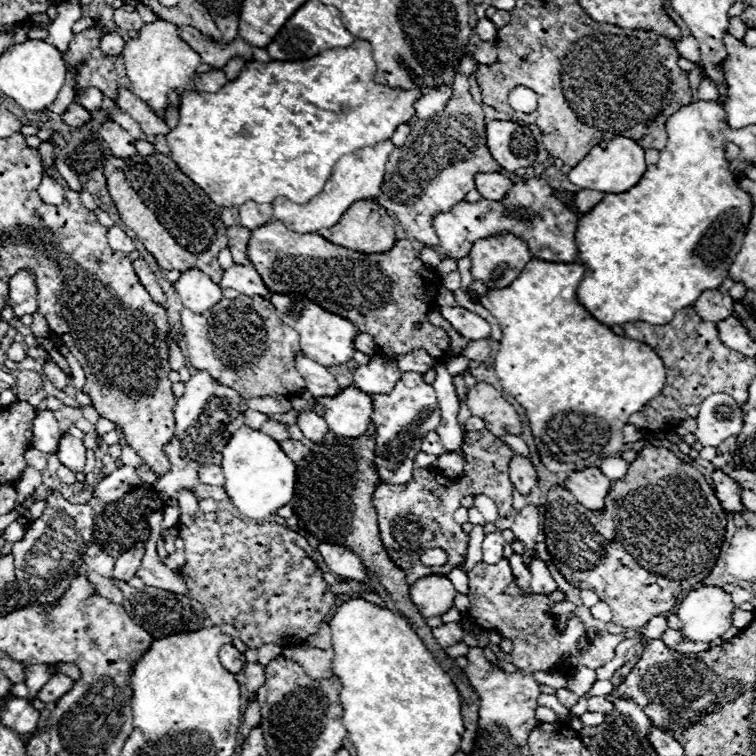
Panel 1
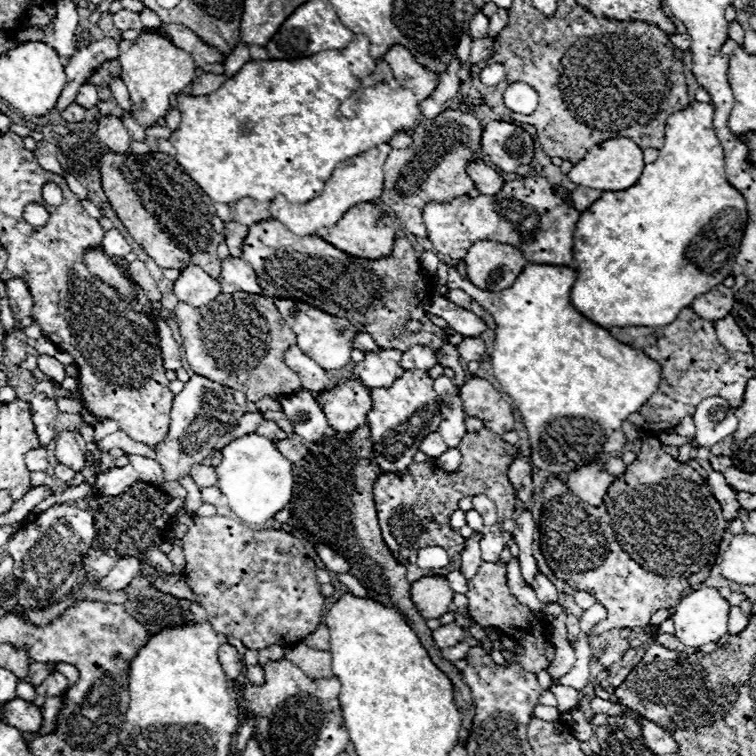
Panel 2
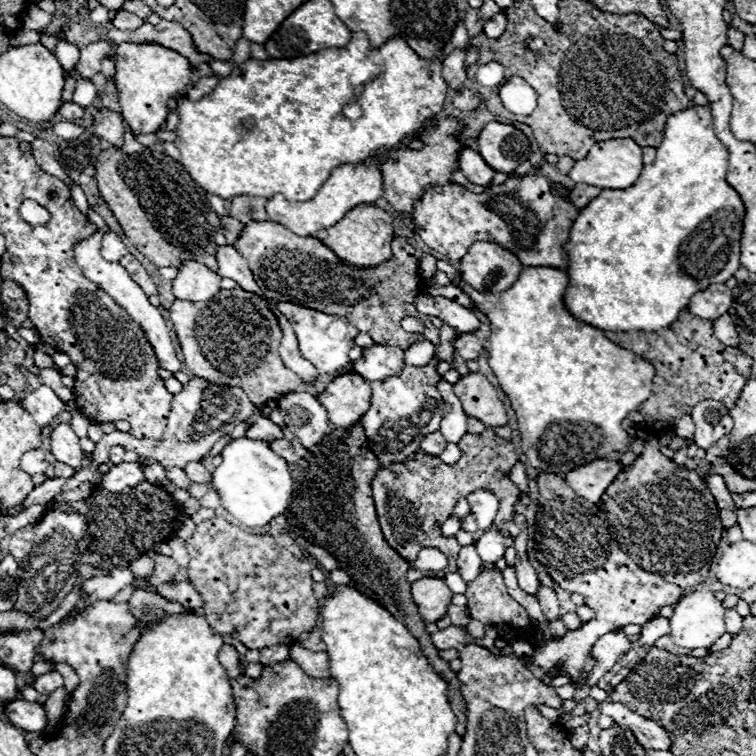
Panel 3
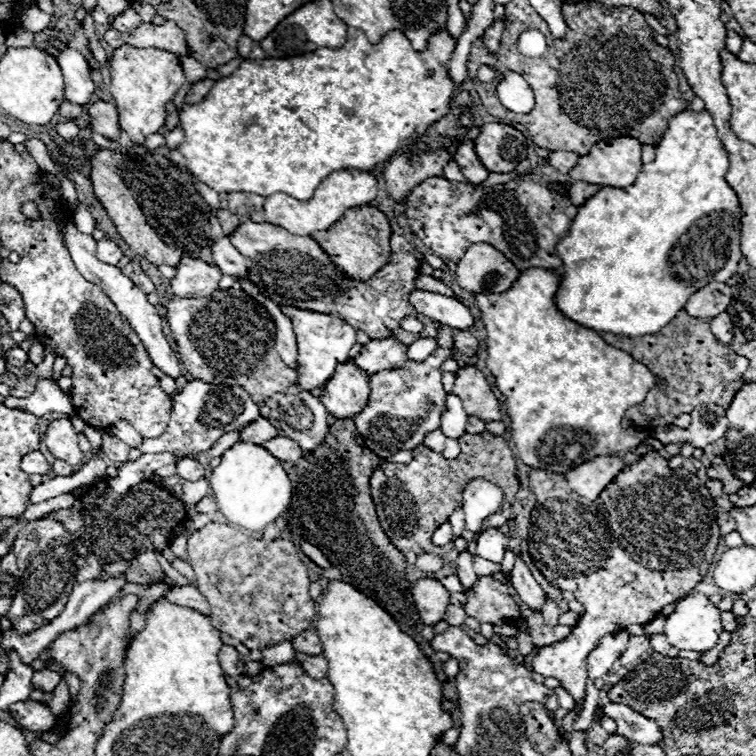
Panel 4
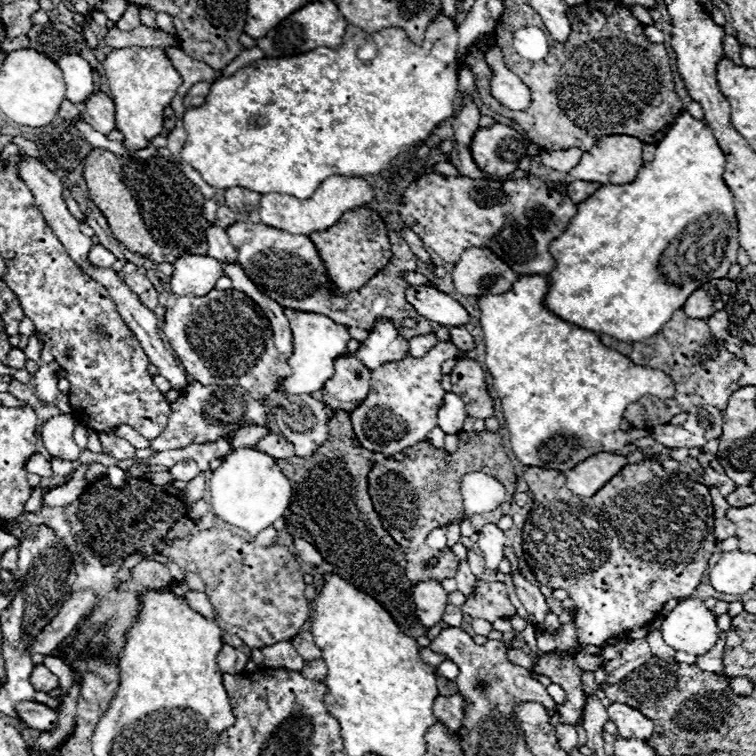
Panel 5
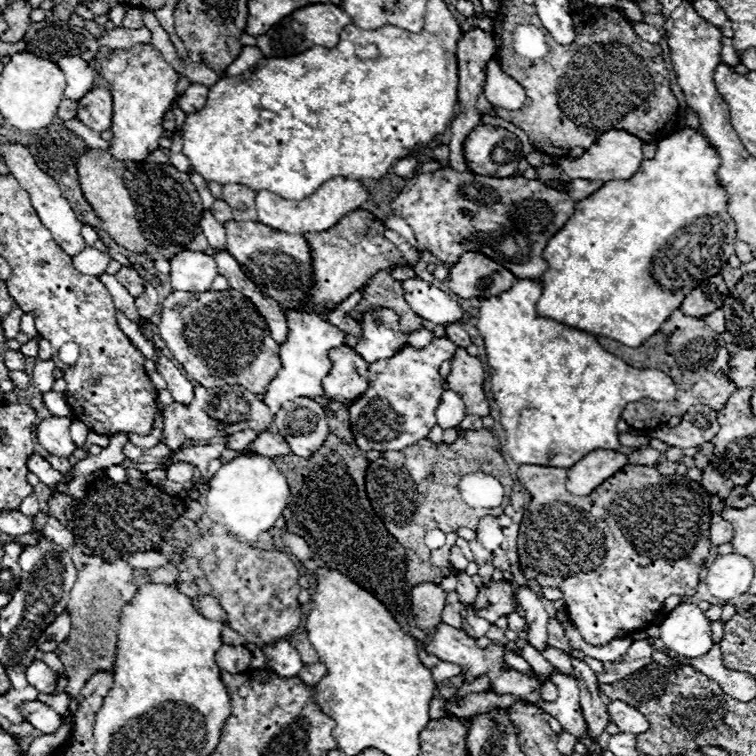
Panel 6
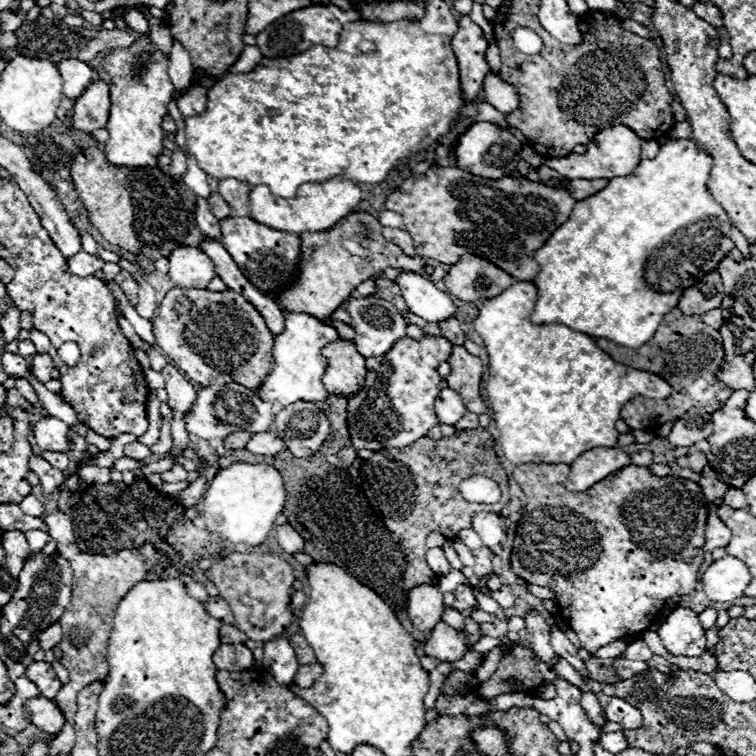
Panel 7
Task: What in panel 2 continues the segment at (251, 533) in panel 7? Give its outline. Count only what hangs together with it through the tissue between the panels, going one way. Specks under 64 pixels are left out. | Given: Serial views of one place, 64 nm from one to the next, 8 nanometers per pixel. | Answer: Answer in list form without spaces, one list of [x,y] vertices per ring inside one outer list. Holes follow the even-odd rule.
[[[250,432],[232,440],[220,452],[224,458],[222,464],[216,466],[216,472],[220,474],[218,488],[228,498],[230,510],[240,520],[250,526],[262,526],[268,518],[272,518],[290,502],[294,488],[292,464],[278,452],[276,444],[270,438]]]

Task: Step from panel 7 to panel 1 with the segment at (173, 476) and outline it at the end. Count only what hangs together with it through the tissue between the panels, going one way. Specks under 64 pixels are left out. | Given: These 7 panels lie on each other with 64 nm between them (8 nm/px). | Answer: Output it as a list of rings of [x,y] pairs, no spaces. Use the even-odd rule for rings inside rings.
[[[216,464],[202,466],[198,478],[200,478],[200,482],[210,484],[210,486],[224,486],[224,474],[222,474],[222,468],[216,466]]]

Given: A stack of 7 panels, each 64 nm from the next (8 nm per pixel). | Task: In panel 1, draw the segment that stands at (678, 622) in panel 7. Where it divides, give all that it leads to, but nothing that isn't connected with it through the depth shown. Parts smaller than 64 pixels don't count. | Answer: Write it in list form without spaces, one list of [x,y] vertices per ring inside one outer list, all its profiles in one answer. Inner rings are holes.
[[[702,586],[692,590],[678,606],[682,622],[680,632],[692,642],[712,642],[732,626],[734,602],[720,586]]]

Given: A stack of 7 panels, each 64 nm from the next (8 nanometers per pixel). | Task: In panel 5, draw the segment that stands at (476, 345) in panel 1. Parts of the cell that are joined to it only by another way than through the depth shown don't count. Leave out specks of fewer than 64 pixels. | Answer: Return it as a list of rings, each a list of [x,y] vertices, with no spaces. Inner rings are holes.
[[[450,328],[450,340],[452,340],[452,344],[456,344],[456,348],[460,352],[468,352],[468,350],[476,348],[476,342],[466,328]]]

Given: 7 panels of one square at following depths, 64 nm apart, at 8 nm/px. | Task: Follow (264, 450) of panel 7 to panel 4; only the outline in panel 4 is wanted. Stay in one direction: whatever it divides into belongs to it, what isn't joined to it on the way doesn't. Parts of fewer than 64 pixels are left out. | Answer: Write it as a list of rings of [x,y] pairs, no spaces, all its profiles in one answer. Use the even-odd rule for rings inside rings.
[[[276,436],[276,438],[270,438],[268,442],[262,444],[268,452],[272,452],[272,456],[276,456],[278,460],[298,460],[302,458],[302,448],[286,438],[286,436]]]

